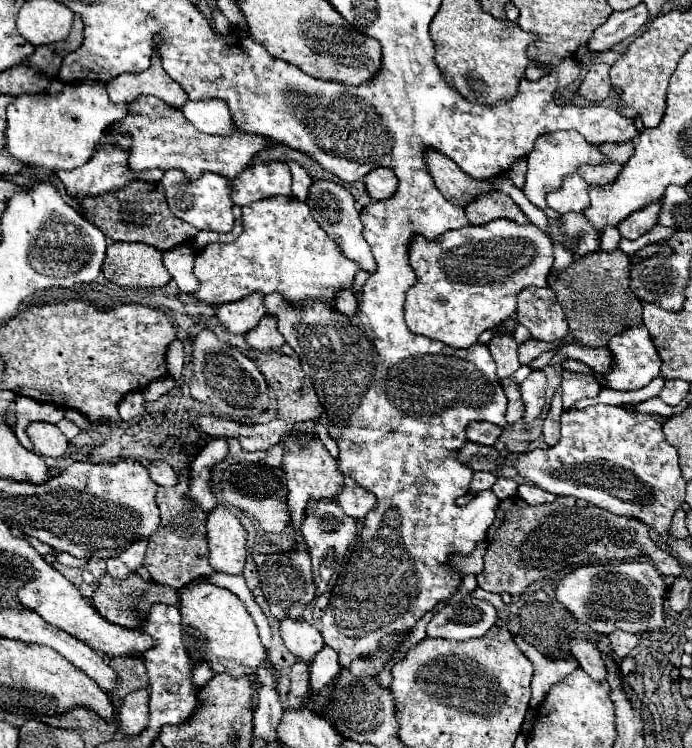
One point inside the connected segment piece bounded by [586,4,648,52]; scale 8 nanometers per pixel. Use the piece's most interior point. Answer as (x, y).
(620, 25)

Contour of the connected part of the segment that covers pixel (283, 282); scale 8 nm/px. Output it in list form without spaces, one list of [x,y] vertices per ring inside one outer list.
[[[274,196],[242,206],[242,216],[244,232],[238,240],[208,244],[196,254],[194,274],[200,280],[200,290],[196,292],[198,300],[206,304],[224,304],[252,292],[282,292],[292,304],[300,300],[334,304],[334,292],[338,292],[342,284],[352,288],[352,280],[360,270],[358,264],[334,248],[334,242],[312,218],[308,204],[288,196]]]

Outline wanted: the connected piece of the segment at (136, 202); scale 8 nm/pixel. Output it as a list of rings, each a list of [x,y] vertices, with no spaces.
[[[132,180],[124,188],[78,200],[78,204],[80,204],[80,214],[114,242],[146,242],[164,252],[188,244],[188,240],[192,244],[194,236],[198,234],[198,228],[176,218],[170,212],[160,182]]]

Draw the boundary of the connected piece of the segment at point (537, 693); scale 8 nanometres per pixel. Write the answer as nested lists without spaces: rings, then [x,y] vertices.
[[[516,638],[518,648],[522,650],[522,654],[534,664],[534,676],[532,676],[532,700],[530,706],[538,708],[544,700],[548,690],[562,682],[568,674],[572,674],[578,668],[578,662],[574,658],[566,658],[566,660],[550,660],[544,654],[540,654],[534,646],[530,646],[528,642]]]

